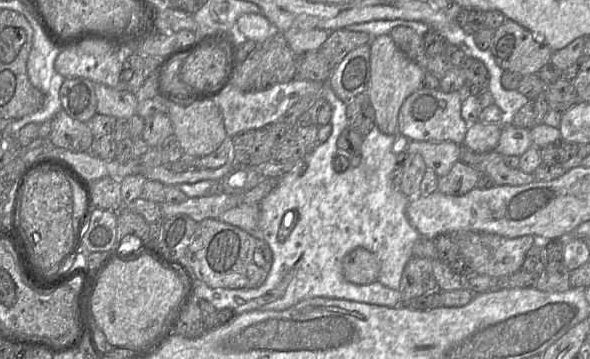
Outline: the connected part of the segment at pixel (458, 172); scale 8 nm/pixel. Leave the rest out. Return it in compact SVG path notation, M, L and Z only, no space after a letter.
M458 161L449 174L439 178L437 191L451 196L463 196L476 188L481 174L474 167Z

